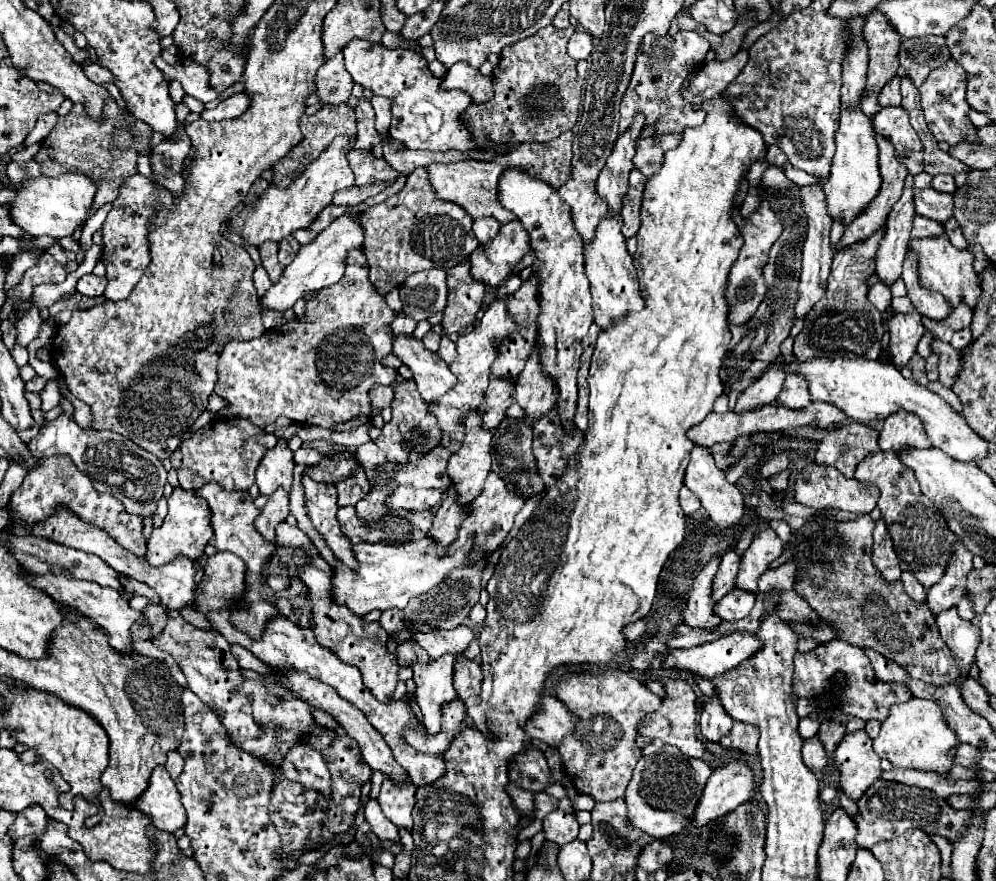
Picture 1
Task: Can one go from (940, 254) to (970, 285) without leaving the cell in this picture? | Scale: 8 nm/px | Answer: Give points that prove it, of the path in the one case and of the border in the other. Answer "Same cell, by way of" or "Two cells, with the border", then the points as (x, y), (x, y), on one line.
Same cell, by way of (960, 277)

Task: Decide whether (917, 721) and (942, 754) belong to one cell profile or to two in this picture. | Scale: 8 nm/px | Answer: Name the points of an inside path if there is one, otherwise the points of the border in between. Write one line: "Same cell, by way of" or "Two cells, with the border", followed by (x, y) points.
Same cell, by way of (936, 734)

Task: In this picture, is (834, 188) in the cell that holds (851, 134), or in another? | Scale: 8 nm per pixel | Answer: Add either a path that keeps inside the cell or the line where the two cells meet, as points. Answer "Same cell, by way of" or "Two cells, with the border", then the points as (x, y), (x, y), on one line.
Same cell, by way of (843, 178)

